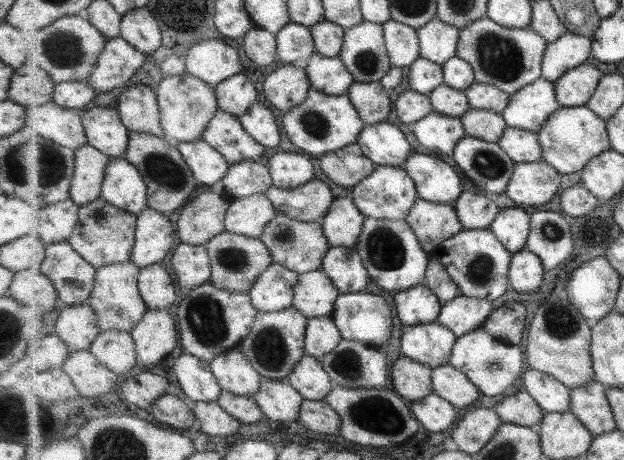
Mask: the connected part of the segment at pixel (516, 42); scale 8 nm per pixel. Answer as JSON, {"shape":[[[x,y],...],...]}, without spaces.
{"shape":[[[489,17],[461,29],[457,57],[474,67],[477,82],[498,86],[510,95],[542,77],[542,61],[548,42],[531,28],[501,26]]]}

